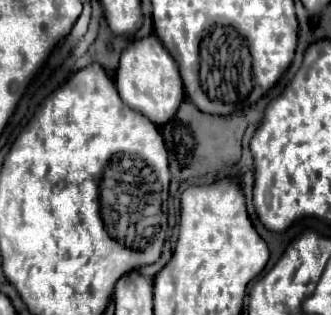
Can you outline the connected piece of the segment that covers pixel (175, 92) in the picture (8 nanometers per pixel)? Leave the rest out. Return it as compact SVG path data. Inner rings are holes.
M153 33L143 39L131 41L121 51L115 85L117 85L117 91L123 99L123 103L129 105L131 109L143 113L145 117L149 117L155 125L167 123L175 115L179 103L183 101L183 83L179 77L177 63L173 61L173 57L167 53L163 43Z

